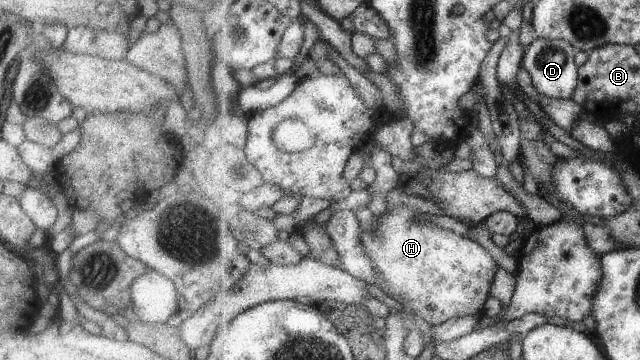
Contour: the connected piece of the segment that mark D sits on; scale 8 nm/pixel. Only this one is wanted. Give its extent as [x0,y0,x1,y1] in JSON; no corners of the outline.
[523,37,579,100]

